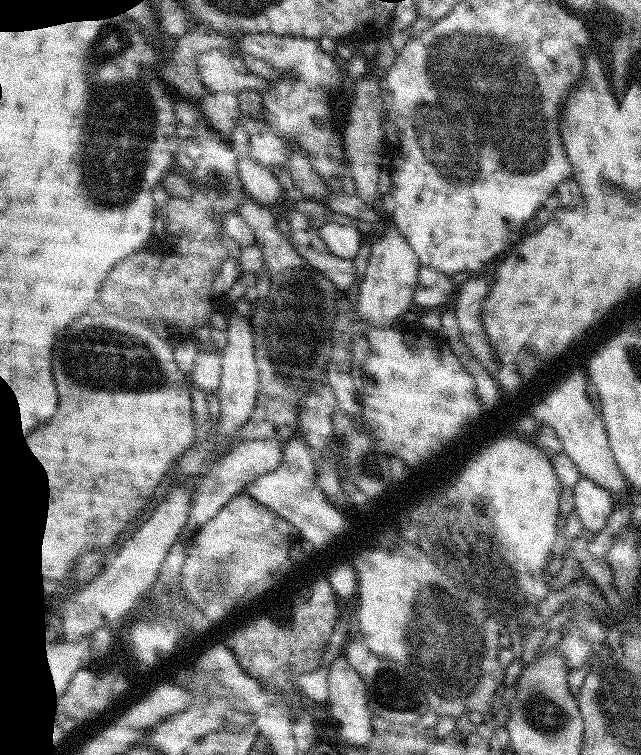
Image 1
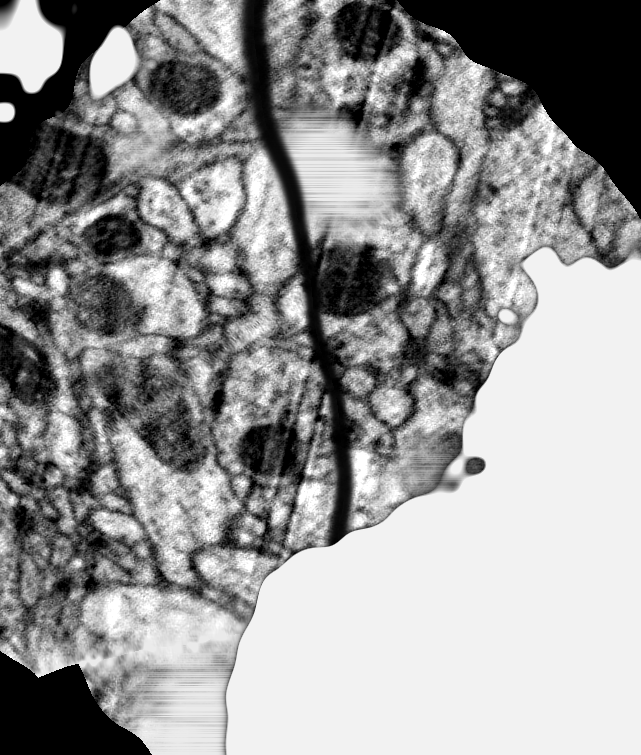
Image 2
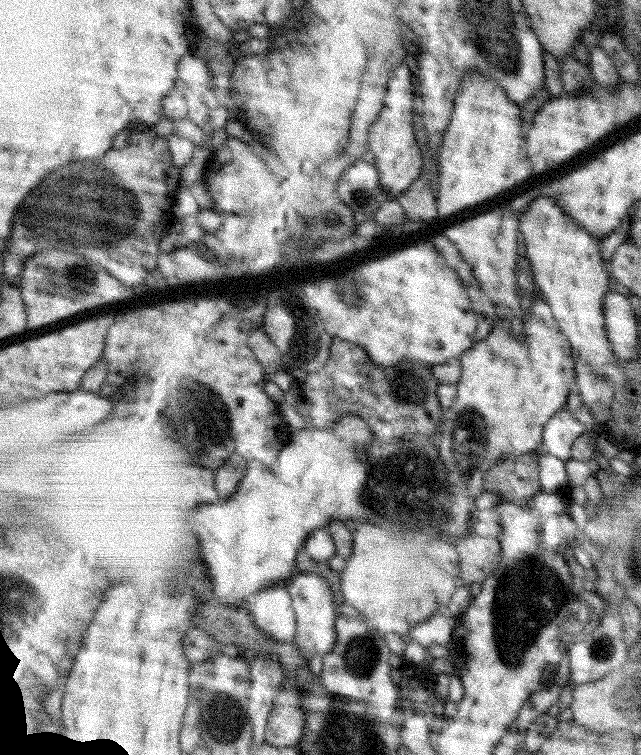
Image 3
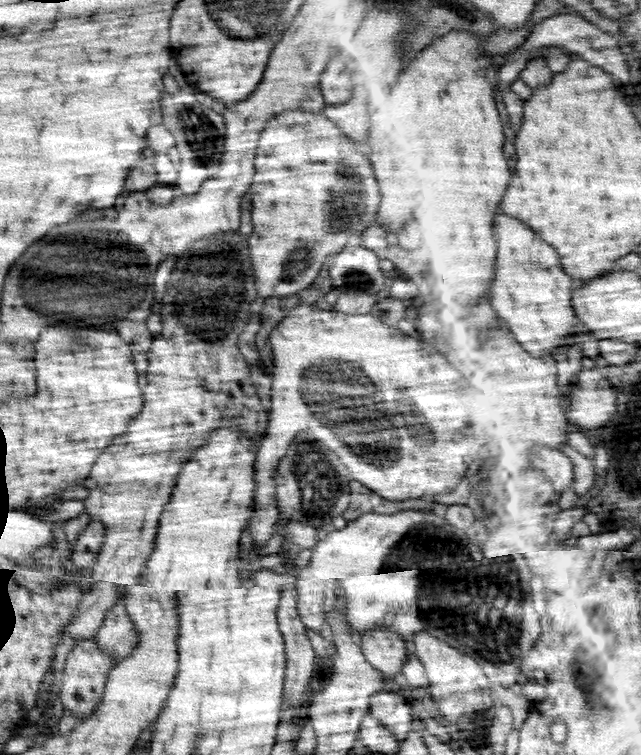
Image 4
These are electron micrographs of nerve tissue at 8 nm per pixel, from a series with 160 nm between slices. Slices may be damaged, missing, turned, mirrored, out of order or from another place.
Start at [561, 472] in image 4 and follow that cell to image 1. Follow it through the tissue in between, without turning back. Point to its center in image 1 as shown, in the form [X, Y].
[594, 503]

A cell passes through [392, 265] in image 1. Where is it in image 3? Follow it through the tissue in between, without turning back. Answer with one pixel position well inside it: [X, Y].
[398, 158]

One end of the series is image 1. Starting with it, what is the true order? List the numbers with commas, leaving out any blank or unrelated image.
1, 2, 3, 4

